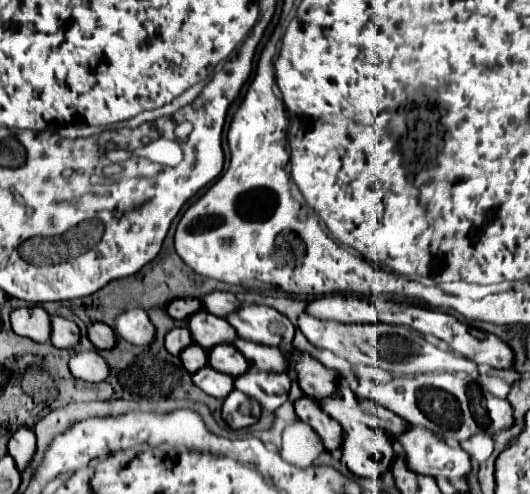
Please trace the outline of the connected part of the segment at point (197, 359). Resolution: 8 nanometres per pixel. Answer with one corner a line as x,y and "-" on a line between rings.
192,343
180,353
180,361
188,369
188,373
196,373
196,369
200,369
208,363
208,357
206,357
206,351
200,349
200,345

